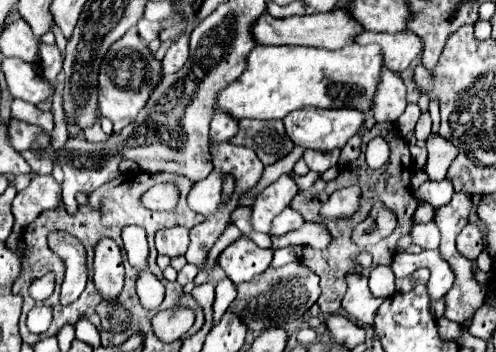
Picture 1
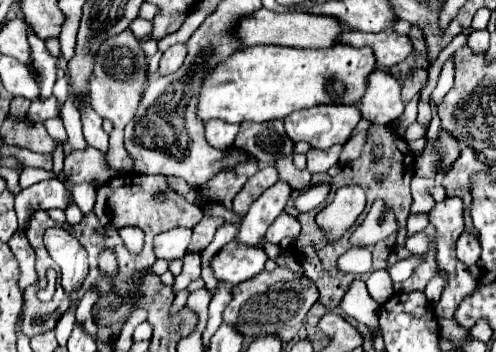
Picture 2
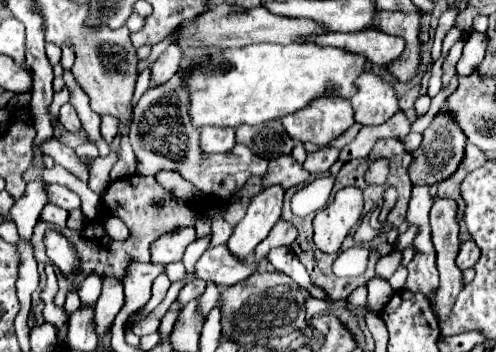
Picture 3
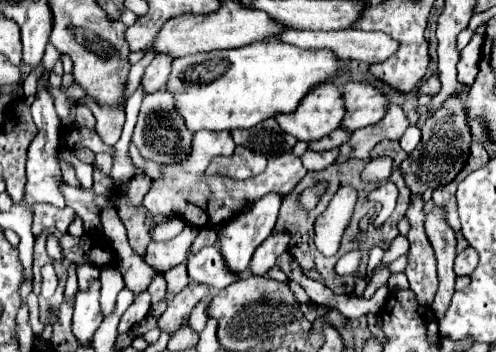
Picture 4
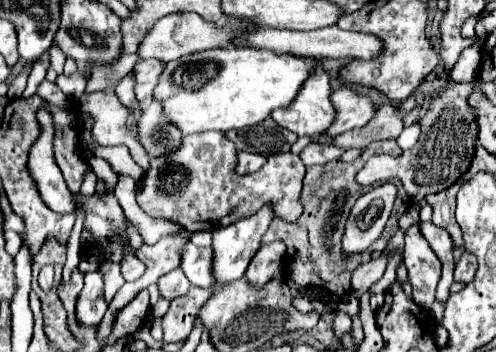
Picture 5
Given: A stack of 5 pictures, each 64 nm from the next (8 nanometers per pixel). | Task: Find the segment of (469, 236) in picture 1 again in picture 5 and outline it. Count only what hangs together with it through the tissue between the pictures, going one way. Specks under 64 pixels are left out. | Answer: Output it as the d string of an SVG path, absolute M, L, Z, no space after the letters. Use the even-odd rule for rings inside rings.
M464 252L462 258L458 260L456 264L456 270L454 270L454 280L460 282L460 284L470 284L474 280L474 274L478 270L478 260L476 256Z

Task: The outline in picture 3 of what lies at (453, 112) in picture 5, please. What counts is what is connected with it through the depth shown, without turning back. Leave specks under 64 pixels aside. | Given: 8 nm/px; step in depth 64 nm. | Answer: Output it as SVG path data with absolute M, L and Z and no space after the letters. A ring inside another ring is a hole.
M438 112L422 136L424 136L422 144L412 152L412 164L408 166L408 176L412 184L436 186L458 170L458 164L464 158L464 146L466 146L464 132L460 132L460 126L456 126L456 120L452 120L452 116L444 116L444 112ZM378 158L368 166L364 178L366 178L368 184L384 184L386 176L388 176L388 160L386 158Z

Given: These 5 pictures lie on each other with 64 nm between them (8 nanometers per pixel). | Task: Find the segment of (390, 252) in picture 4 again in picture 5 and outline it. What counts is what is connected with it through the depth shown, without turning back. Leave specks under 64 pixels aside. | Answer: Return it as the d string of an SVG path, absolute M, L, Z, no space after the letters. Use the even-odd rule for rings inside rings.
M384 256L374 258L368 264L360 264L352 274L352 290L354 290L354 294L360 298L374 282L378 282L382 278L384 268L386 268L386 258Z

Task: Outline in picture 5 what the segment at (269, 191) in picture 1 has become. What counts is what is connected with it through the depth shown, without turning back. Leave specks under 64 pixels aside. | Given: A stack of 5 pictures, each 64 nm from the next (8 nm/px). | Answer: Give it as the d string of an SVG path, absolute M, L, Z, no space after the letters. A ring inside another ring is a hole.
M264 206L252 218L240 220L240 222L236 222L232 226L226 226L226 228L220 228L220 230L212 232L212 250L214 250L212 274L216 276L216 280L220 280L220 286L244 276L244 272L246 272L252 256L260 248L260 238L268 230L268 224L272 222L272 218L274 218L272 208Z

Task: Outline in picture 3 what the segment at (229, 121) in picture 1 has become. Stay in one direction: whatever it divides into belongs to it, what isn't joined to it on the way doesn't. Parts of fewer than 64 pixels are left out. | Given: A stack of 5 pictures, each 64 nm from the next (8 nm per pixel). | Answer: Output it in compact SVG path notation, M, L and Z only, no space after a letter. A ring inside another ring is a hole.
M218 126L200 128L200 150L204 150L204 154L230 152L234 144L236 144L234 128L218 128Z

